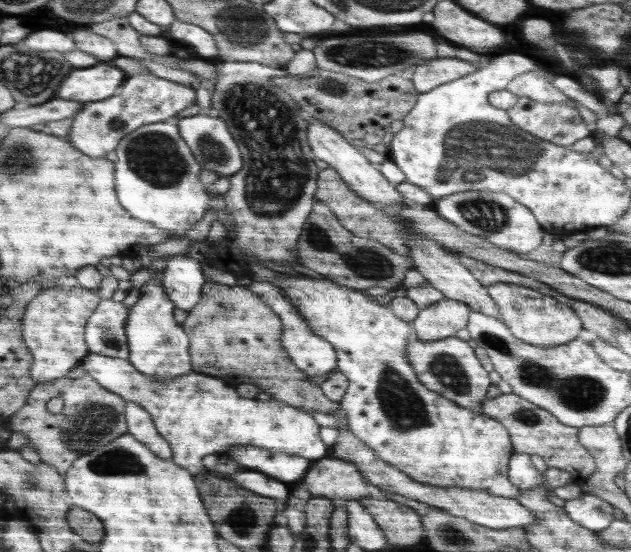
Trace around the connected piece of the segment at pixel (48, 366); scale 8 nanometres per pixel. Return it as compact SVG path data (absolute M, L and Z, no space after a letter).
M50 285L26 306L21 330L23 340L33 354L30 375L38 384L60 380L68 375L74 367L84 360L89 350L84 341L84 326L101 296L93 289L85 287L63 287Z

